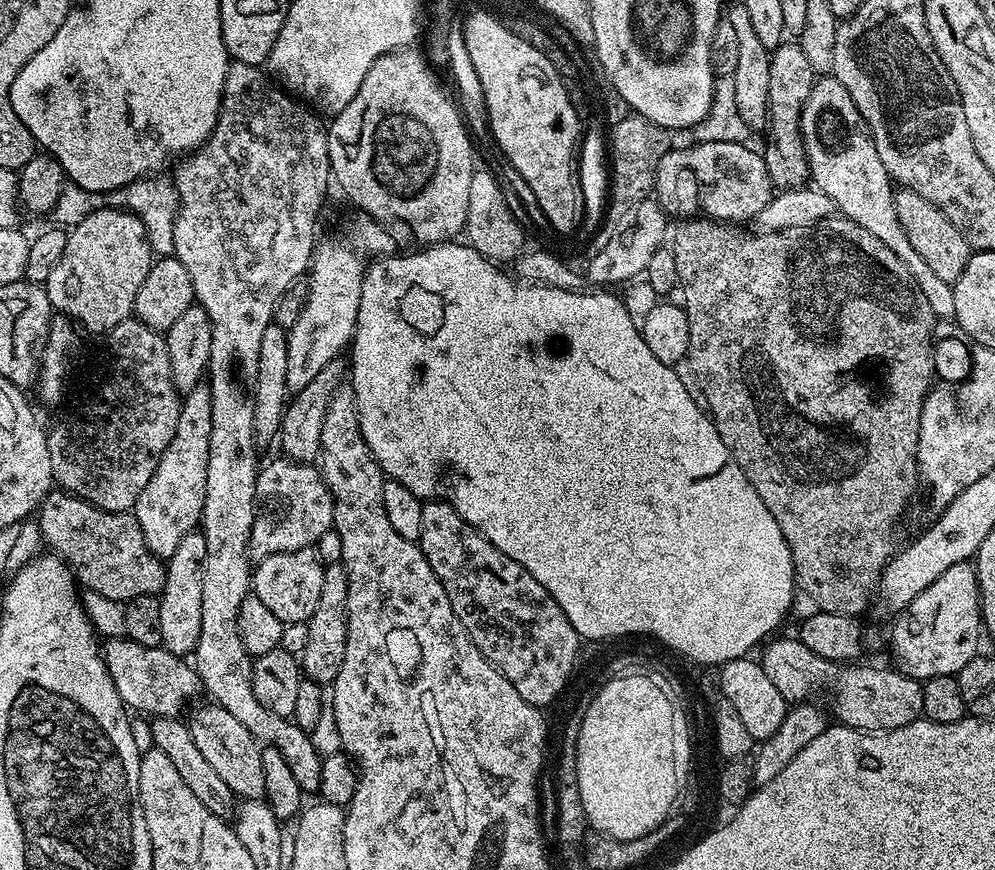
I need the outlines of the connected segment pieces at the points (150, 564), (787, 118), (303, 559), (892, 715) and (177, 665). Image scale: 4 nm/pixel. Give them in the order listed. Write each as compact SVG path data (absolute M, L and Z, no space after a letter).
M52 490L40 504L38 523L43 543L52 547L87 591L123 602L163 592L165 561L147 548L135 515L107 512L63 490Z
M781 42L770 56L770 94L768 95L769 144L762 148L766 170L777 189L803 188L809 183L808 155L800 133L800 111L810 98L814 73L806 54L802 54L799 43Z
M299 548L282 554L270 554L265 560L259 561L252 570L251 595L258 598L259 602L267 607L274 614L275 618L281 620L283 625L294 622L308 623L308 619L318 610L318 597L322 594L322 574L325 565L312 548Z
M784 636L781 640L775 639L769 639L763 645L764 653L759 653L758 659L784 700L804 702L812 698L815 692L829 692L836 699L832 704L836 711L835 719L859 732L889 732L921 719L924 689L921 681L903 676L899 670L887 672L884 668L841 666L814 654L814 650L806 650L799 638L792 637L791 640Z
M127 638L105 639L102 644L104 665L114 682L114 690L122 702L132 710L149 712L149 717L179 717L184 700L201 695L202 685L195 667L187 659L167 652L164 647L151 648Z

